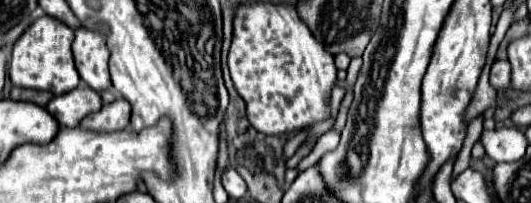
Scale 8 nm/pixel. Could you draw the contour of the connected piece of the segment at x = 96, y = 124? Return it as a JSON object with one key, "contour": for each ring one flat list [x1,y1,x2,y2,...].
{"contour":[[124,98,114,100,112,104,104,104,100,112,86,116,80,122,80,128,94,132,120,132,128,128,130,122,130,104]]}

